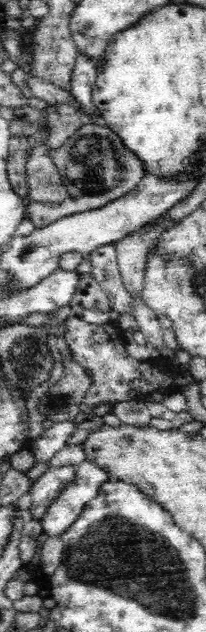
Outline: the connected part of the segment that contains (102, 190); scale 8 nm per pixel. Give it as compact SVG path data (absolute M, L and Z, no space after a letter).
M84 121L72 138L68 138L62 146L47 151L50 161L62 175L62 181L68 182L69 188L67 198L62 202L30 202L26 208L26 217L37 229L48 226L59 218L101 209L136 188L145 175L145 167L141 159L127 148L123 140L120 142L120 139L107 125Z

